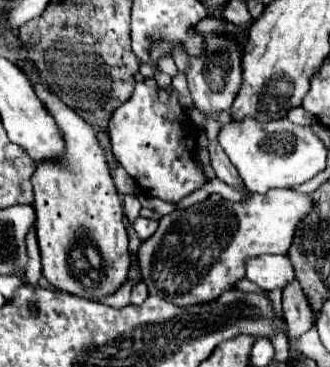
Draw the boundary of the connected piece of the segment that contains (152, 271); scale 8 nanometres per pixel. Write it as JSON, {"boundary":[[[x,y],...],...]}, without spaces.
{"boundary":[[[208,119],[204,123],[204,131],[210,139],[208,151],[216,177],[236,191],[246,193],[246,201],[234,203],[220,197],[220,201],[208,199],[192,205],[190,209],[178,209],[164,215],[158,231],[140,245],[138,261],[150,295],[158,293],[178,305],[210,301],[218,297],[222,289],[234,287],[238,279],[244,279],[244,259],[250,255],[286,255],[300,221],[314,209],[314,199],[308,193],[294,189],[270,189],[264,195],[248,193],[224,149],[216,143],[220,125]]]}

